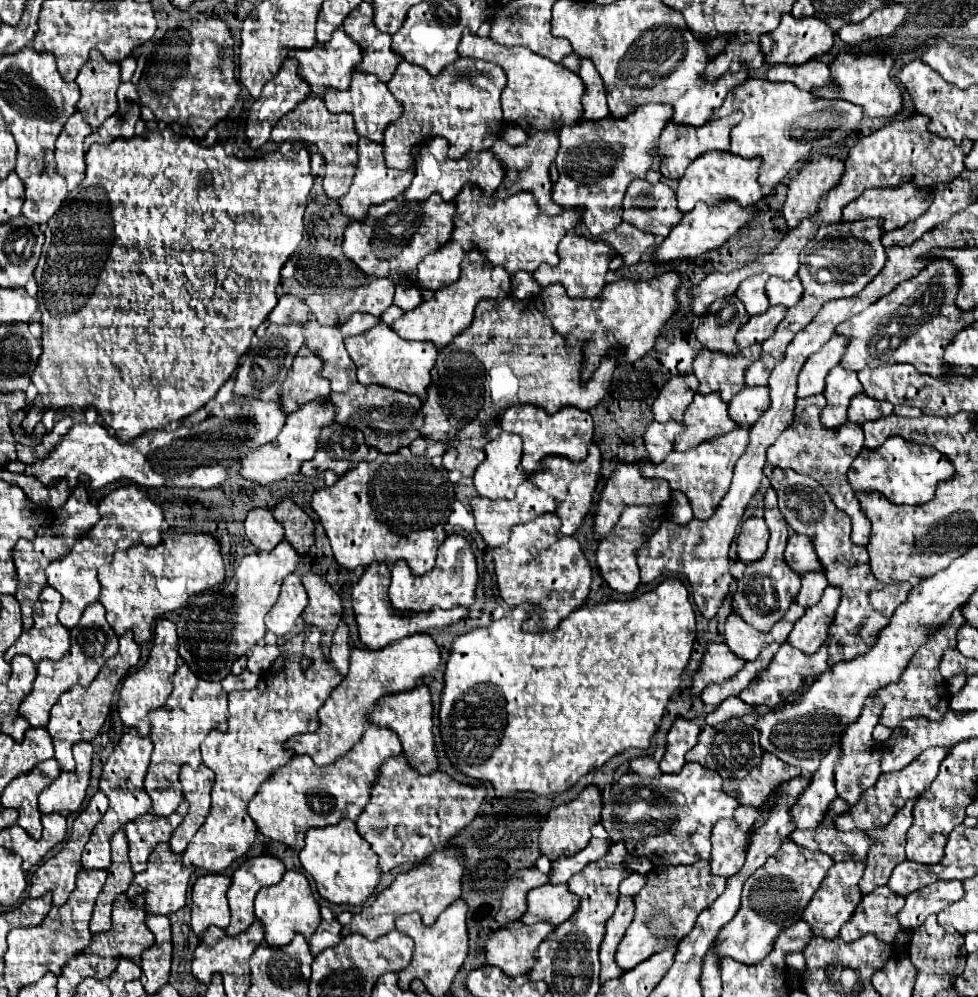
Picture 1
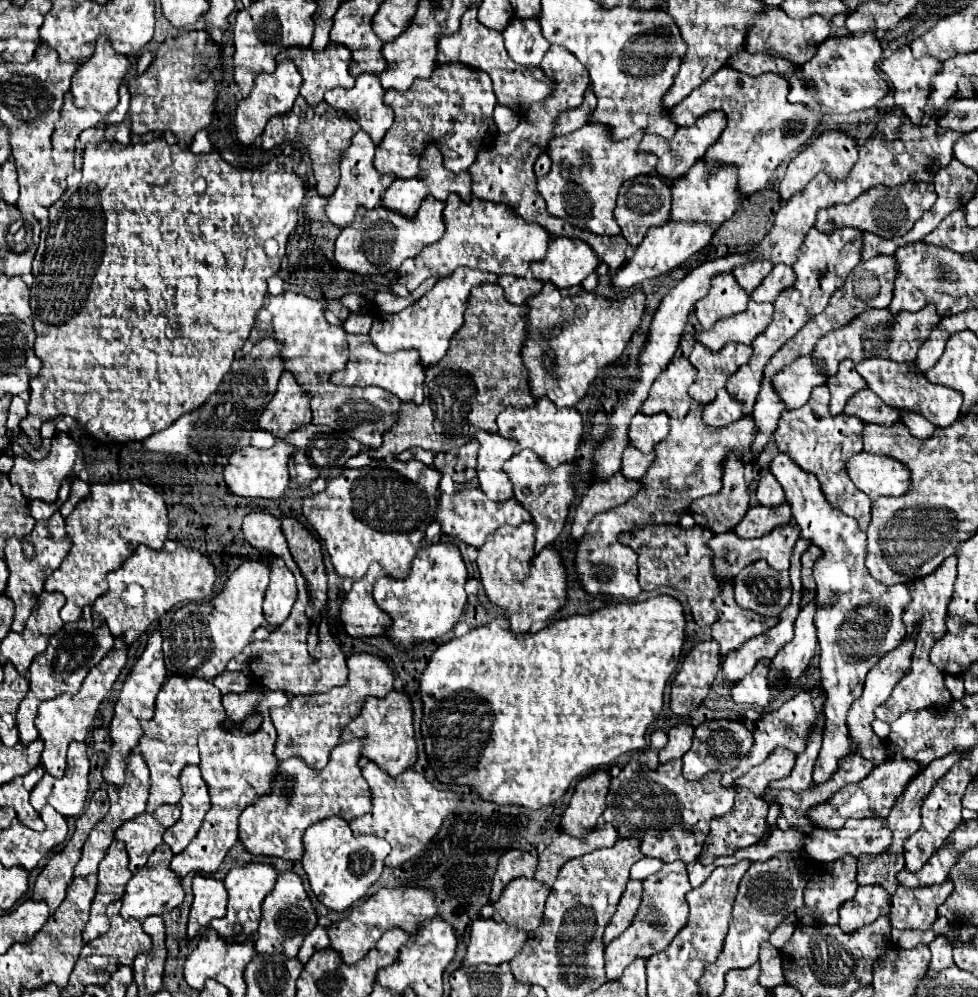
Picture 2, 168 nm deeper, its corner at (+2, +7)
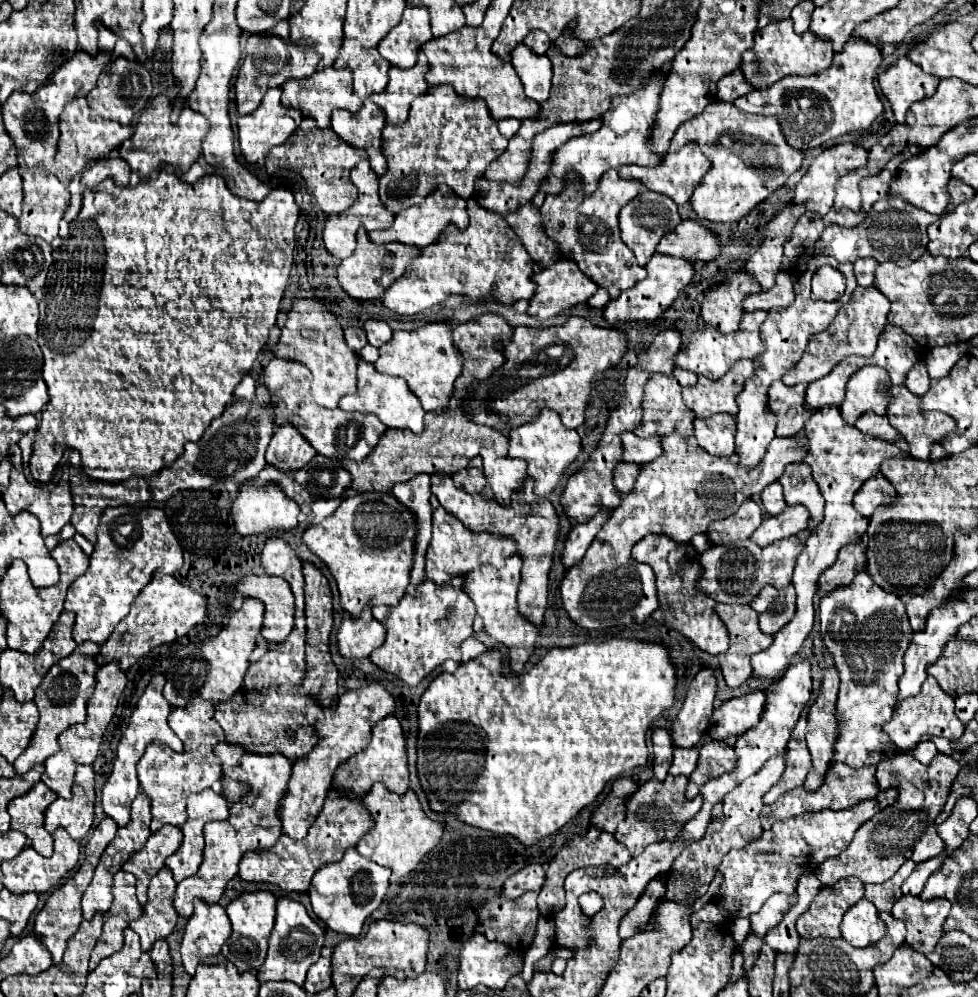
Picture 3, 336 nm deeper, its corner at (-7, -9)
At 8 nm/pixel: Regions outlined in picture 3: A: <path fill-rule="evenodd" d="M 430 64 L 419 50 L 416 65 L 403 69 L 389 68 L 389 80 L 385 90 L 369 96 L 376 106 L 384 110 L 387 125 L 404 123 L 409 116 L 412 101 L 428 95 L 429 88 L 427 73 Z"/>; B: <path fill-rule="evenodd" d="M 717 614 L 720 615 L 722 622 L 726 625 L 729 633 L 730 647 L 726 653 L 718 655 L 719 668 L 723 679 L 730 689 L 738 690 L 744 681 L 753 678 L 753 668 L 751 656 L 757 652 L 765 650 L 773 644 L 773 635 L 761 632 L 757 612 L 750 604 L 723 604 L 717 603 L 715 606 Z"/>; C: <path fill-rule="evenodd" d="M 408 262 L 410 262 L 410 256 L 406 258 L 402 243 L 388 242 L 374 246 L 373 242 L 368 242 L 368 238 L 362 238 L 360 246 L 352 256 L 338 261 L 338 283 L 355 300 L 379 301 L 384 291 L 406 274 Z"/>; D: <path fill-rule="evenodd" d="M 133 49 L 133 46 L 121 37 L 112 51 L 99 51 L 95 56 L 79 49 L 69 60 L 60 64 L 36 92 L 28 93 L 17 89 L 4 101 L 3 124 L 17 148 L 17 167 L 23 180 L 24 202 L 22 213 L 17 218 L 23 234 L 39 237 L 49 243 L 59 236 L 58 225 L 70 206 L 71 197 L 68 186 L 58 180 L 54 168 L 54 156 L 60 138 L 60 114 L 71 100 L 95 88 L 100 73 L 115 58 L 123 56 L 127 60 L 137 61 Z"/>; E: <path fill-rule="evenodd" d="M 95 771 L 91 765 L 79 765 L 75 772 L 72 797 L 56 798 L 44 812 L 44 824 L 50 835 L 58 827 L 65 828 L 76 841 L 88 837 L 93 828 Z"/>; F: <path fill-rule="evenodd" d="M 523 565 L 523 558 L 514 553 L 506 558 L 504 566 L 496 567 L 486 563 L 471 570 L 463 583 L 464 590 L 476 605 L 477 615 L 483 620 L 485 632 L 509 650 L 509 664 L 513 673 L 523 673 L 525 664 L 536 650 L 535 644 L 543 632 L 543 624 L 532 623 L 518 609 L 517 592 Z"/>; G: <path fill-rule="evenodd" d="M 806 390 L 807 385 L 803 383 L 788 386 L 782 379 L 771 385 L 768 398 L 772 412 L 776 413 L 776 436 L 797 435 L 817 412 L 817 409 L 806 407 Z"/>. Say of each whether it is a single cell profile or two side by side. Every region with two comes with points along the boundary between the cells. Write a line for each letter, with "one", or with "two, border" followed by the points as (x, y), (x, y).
A: one
B: one
C: one
D: one
E: one
F: one
G: one

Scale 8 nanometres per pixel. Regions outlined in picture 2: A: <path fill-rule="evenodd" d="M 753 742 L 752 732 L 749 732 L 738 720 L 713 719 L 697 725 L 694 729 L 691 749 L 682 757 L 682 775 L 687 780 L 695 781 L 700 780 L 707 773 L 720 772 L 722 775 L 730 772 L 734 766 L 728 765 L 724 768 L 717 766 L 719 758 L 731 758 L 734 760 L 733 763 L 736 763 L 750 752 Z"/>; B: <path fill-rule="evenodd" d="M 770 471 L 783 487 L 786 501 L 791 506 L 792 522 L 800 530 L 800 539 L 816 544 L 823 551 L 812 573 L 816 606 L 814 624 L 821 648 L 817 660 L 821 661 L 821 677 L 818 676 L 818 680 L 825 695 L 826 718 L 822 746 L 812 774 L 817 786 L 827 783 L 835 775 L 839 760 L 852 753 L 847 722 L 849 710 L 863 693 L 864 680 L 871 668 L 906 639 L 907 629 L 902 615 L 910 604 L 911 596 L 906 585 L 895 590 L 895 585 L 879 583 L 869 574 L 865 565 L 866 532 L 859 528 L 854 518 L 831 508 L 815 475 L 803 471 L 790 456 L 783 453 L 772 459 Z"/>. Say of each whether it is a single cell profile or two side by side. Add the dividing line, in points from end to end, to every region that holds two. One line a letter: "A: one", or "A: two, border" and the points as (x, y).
A: one
B: one

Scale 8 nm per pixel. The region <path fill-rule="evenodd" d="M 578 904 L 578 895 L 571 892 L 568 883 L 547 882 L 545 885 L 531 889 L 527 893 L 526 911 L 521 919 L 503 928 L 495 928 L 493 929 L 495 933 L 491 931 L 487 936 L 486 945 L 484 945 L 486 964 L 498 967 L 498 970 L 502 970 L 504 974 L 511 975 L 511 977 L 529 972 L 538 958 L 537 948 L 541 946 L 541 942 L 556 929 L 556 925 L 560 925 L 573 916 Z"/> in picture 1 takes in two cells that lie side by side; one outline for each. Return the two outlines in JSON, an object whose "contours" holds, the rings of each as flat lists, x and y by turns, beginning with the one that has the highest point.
{"contours":[[[547,882,527,893,526,911,520,920,530,925,539,922,560,925,573,916,578,904,578,895,571,892,568,883]],[[521,920,493,929,495,933,489,933,484,945,486,964,511,977,529,972,538,958,537,948,555,929,556,926,547,922,530,925]]]}

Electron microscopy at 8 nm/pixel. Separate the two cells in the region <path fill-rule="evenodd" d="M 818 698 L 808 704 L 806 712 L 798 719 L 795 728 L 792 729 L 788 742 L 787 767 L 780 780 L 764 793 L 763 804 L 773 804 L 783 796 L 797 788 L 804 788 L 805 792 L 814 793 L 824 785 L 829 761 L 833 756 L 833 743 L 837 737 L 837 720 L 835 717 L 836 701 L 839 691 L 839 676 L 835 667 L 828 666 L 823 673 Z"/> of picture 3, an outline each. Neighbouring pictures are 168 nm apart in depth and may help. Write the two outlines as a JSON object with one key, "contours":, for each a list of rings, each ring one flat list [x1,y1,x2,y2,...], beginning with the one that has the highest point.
{"contours":[[[828,666,823,673,821,687,818,698,814,702,808,704,805,714,807,715,807,731,806,743,811,754,811,769,808,772,807,778,802,785,805,792,814,793,824,785,827,770,829,769,829,761,833,756,833,743,837,737,837,720,835,717,836,701,839,691,839,676,835,667]],[[804,713,792,729,788,742,787,767,780,780,764,793,763,804,773,804,792,790,802,787,811,769,811,754,806,743,807,715]]]}

